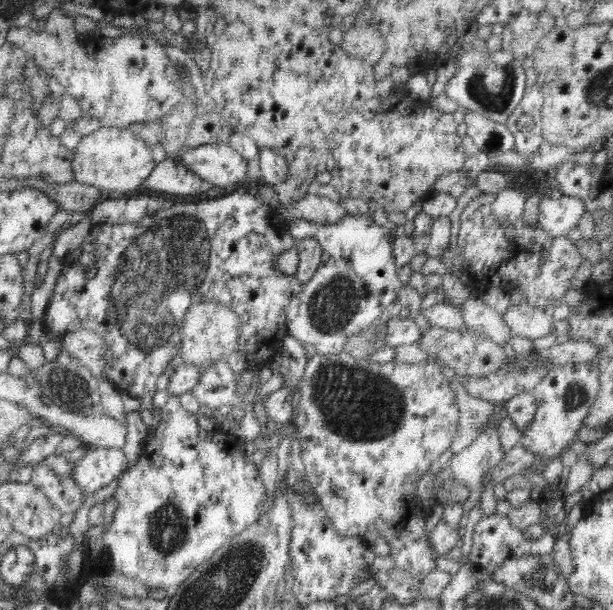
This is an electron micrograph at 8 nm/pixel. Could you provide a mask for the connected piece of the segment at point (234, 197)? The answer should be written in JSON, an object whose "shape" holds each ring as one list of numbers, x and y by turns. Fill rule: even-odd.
{"shape":[[255,173,258,177,258,183,252,183,252,189,238,189,234,190,230,195,222,197,222,199,212,199,212,201,204,201,204,203,184,203,184,205,162,205,158,210,150,216,150,223,148,219,144,218,144,223,125,223,125,224,110,224,102,223,96,225,94,229,90,229,85,240,78,245,74,251,71,251,64,257,63,268,57,277,57,282,54,287,54,292,51,294,50,302,46,307,46,313,43,317,43,331,51,333,55,338,64,338,66,333,78,331,80,329,90,329,98,332,102,338,107,339,109,344,108,359,105,366,104,377,110,382,114,383,121,391,123,391,132,404,138,408,142,421,147,426,148,434,154,433,154,429,159,427,161,410,154,410,152,406,152,397,154,397,156,390,156,382,158,377,164,374,166,369,169,369,169,363,173,361,175,355,178,353,181,345,181,336,178,330,183,322,183,317,187,313,187,309,192,303,218,301,224,304,227,308,234,311,242,321,241,337,238,341,237,348,246,356,246,362,252,365,251,368,261,368,270,365,276,359,276,353,283,348,285,337,289,334,285,326,285,315,287,307,292,301,292,298,301,293,302,288,308,280,314,275,315,271,321,265,321,257,323,255,322,242,319,238,303,238,294,239,290,236,288,229,289,223,284,220,284,217,276,210,271,209,268,204,264,202,262,191,270,191,268,189,269,183,263,181,262,176],[136,228,136,237,124,237,130,235,130,229]]}

